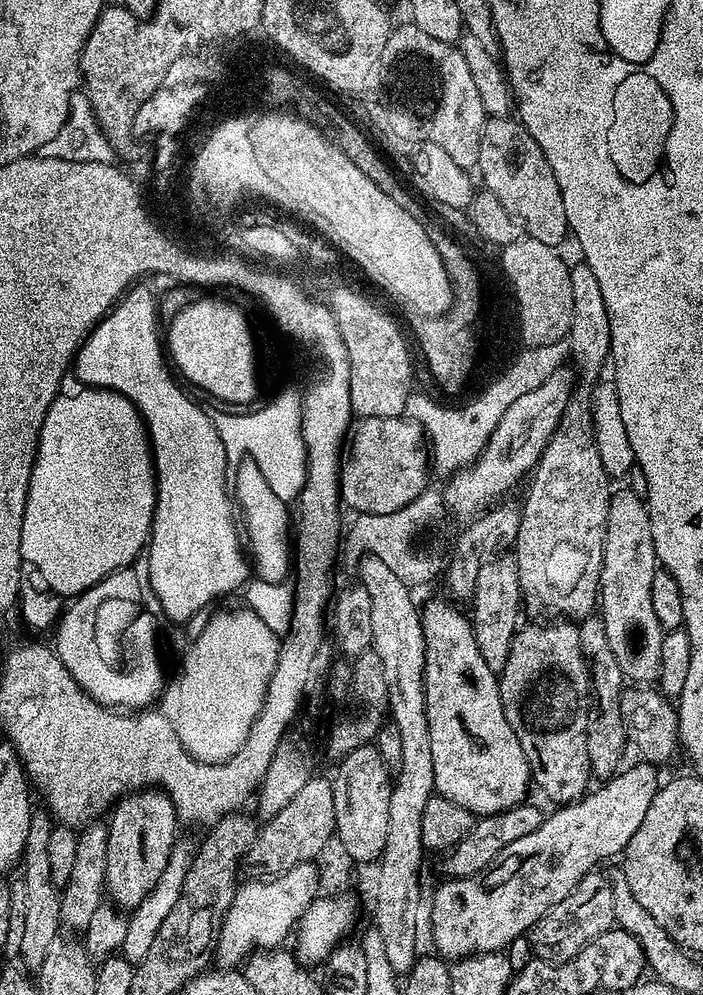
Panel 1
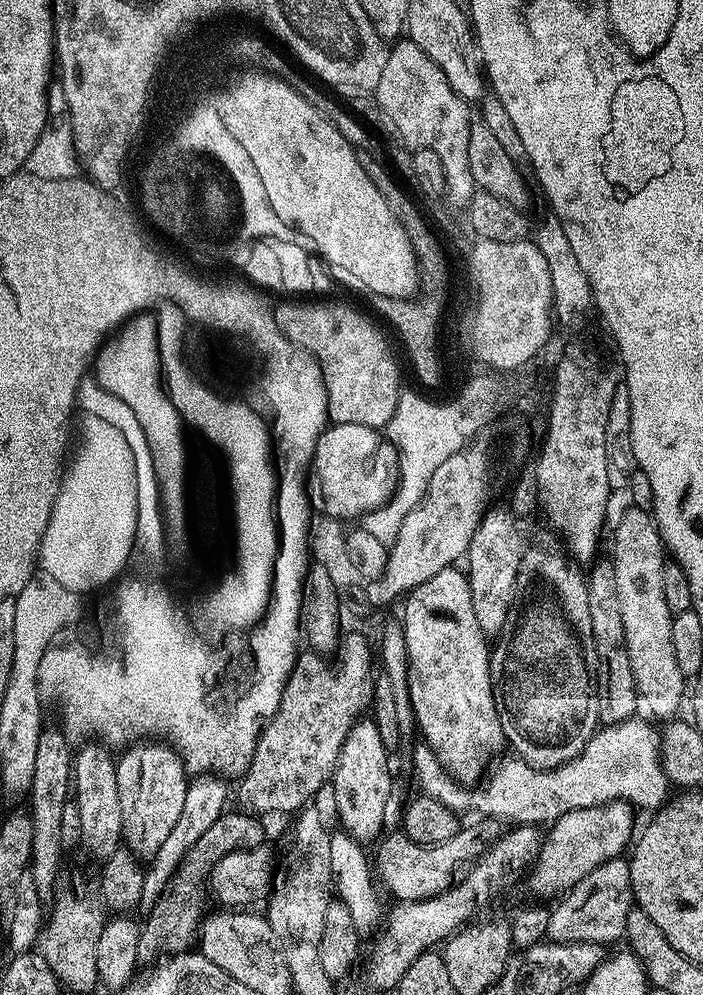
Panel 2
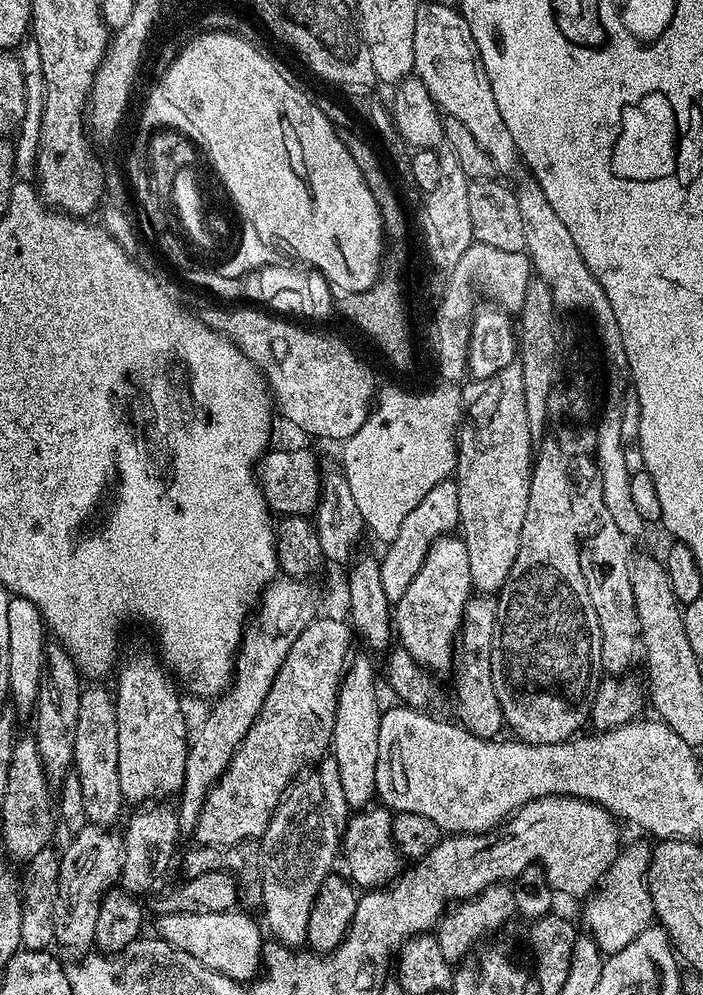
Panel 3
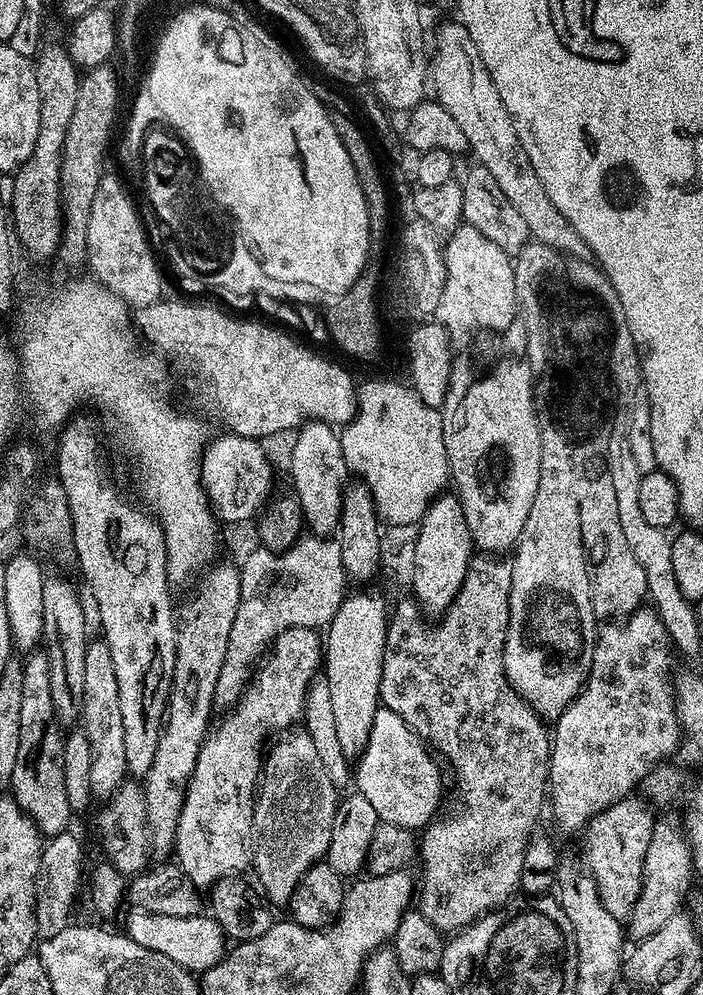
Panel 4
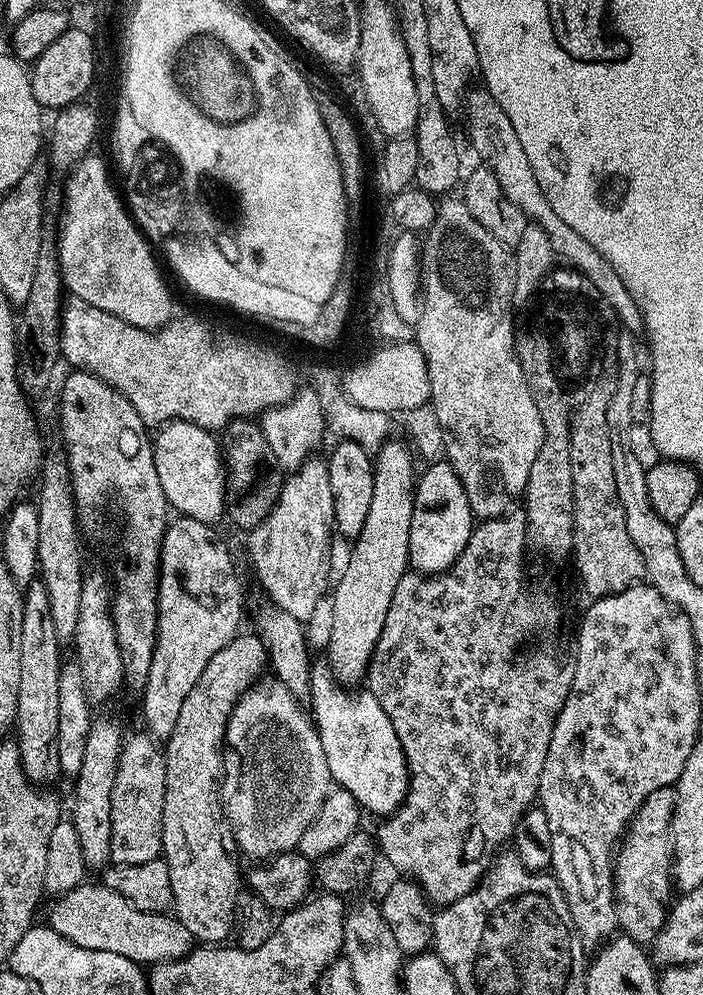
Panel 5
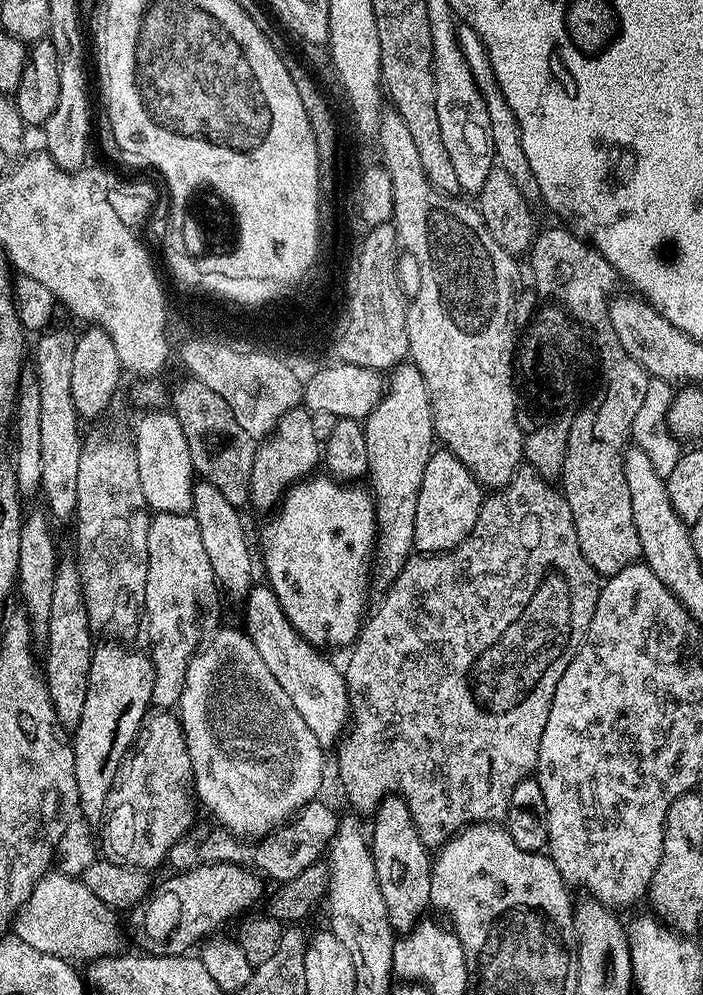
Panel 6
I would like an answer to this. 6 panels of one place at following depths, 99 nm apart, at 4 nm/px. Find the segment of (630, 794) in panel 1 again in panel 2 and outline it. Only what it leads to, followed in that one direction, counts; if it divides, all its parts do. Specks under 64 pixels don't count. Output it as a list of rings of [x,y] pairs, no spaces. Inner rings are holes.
[[[611,800],[587,809],[570,810],[559,816],[551,825],[549,836],[547,833],[540,845],[540,855],[534,867],[527,873],[529,890],[536,896],[559,897],[582,878],[586,878],[586,874],[602,868],[608,860],[617,859],[623,853],[620,851],[624,847],[627,849],[634,840],[632,812],[633,805],[627,800]]]

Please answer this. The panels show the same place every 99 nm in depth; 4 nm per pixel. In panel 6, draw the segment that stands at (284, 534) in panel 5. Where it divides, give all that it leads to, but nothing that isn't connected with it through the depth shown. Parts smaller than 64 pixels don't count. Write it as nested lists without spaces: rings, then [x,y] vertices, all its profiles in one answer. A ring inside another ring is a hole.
[[[303,406],[290,410],[276,423],[275,432],[257,447],[250,495],[251,507],[275,509],[293,484],[311,477],[321,467],[322,440],[319,435],[316,437],[315,422],[317,423],[313,413]]]

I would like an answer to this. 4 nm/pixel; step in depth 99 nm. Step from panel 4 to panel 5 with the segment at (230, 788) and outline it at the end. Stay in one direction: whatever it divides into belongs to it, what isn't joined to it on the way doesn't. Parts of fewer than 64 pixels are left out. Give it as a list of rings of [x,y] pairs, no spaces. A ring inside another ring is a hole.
[[[237,634],[225,648],[218,650],[218,654],[214,654],[214,658],[210,658],[210,666],[206,666],[202,678],[198,678],[194,690],[190,690],[190,694],[186,694],[186,702],[182,702],[182,714],[178,714],[178,722],[174,726],[172,735],[167,737],[166,740],[166,755],[164,758],[164,761],[166,762],[166,798],[164,799],[164,813],[162,814],[162,858],[168,867],[168,881],[172,887],[172,898],[174,901],[174,915],[176,919],[182,922],[182,926],[186,926],[186,930],[190,930],[193,939],[204,946],[223,945],[225,941],[227,941],[224,939],[226,939],[227,936],[229,939],[229,937],[233,935],[234,909],[238,903],[238,897],[241,895],[240,884],[242,888],[242,870],[240,872],[239,868],[236,866],[235,858],[232,857],[233,849],[230,847],[230,840],[226,835],[225,817],[223,815],[216,816],[216,808],[218,812],[216,779],[220,776],[220,748],[222,752],[222,749],[226,744],[224,739],[224,728],[228,725],[228,716],[232,713],[232,705],[240,699],[242,693],[248,691],[248,689],[252,687],[254,681],[261,675],[259,672],[262,671],[263,668],[266,668],[266,665],[269,663],[268,650],[264,646],[263,639],[256,634],[253,634],[253,636],[244,635],[245,634]]]

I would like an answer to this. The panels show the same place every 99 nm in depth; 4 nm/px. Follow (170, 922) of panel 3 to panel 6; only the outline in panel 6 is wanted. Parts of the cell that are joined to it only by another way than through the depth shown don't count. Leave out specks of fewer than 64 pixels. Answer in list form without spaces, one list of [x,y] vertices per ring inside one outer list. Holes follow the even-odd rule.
[[[49,870],[37,880],[30,898],[20,909],[14,921],[15,939],[34,946],[34,950],[42,950],[42,954],[57,956],[69,962],[84,960],[95,962],[109,956],[115,956],[120,948],[120,924],[116,921],[117,913],[107,908],[84,884],[83,879],[68,876],[59,870]]]

